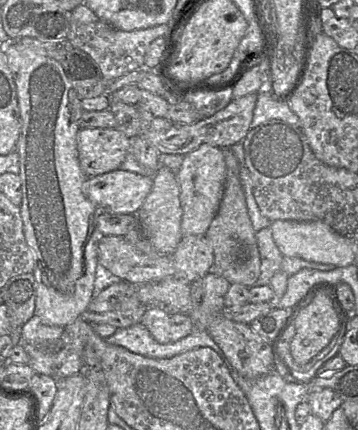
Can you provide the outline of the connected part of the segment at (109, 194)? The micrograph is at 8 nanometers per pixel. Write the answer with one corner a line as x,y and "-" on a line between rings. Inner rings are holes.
117,169
88,177
82,190
98,209
116,214
137,214
152,185
152,175

